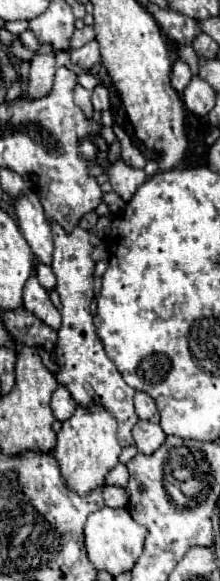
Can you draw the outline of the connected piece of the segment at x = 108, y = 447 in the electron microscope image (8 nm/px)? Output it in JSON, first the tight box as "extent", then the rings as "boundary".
{"extent":[53,403,121,495],"boundary":[[[91,403],[89,407],[77,407],[73,417],[63,421],[63,427],[57,433],[57,445],[53,449],[55,459],[61,463],[65,481],[79,495],[93,491],[93,487],[105,485],[105,475],[117,465],[119,453],[121,445],[117,443],[117,421],[113,413],[99,403]]]}

